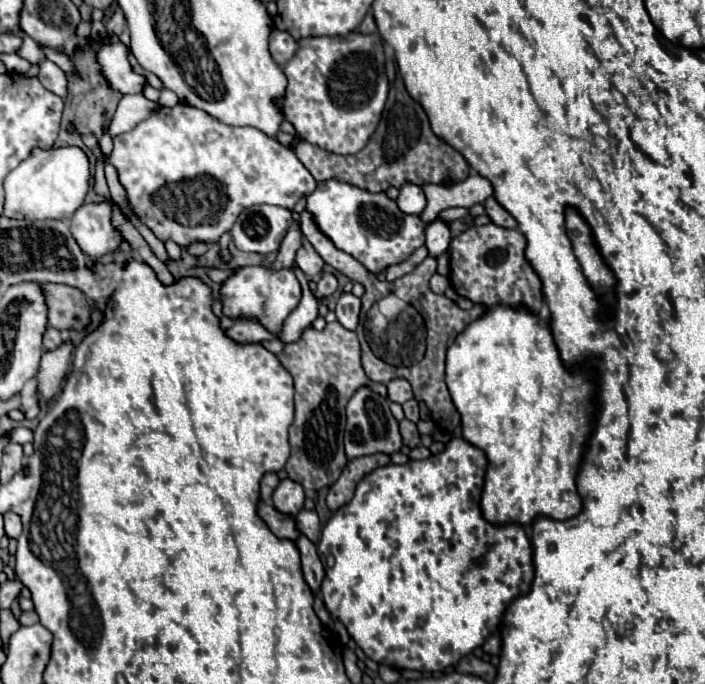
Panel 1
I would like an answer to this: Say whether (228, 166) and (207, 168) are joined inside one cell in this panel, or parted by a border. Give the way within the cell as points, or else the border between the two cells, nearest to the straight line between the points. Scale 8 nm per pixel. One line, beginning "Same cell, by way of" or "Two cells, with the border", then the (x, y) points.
Same cell, by way of (218, 167)

